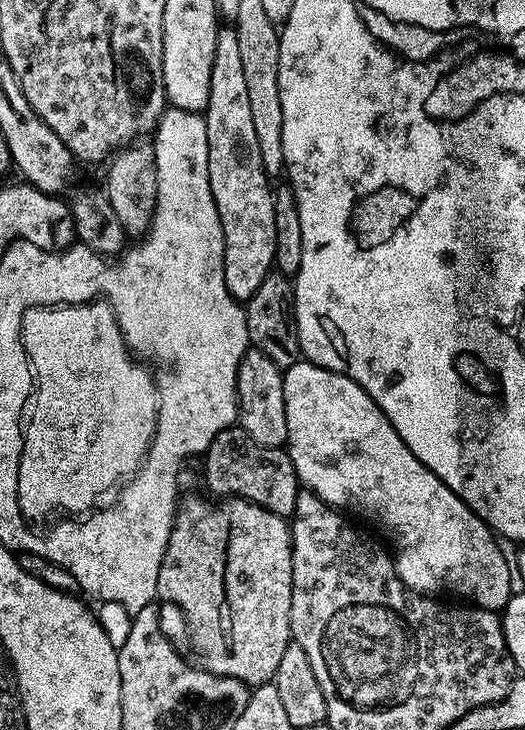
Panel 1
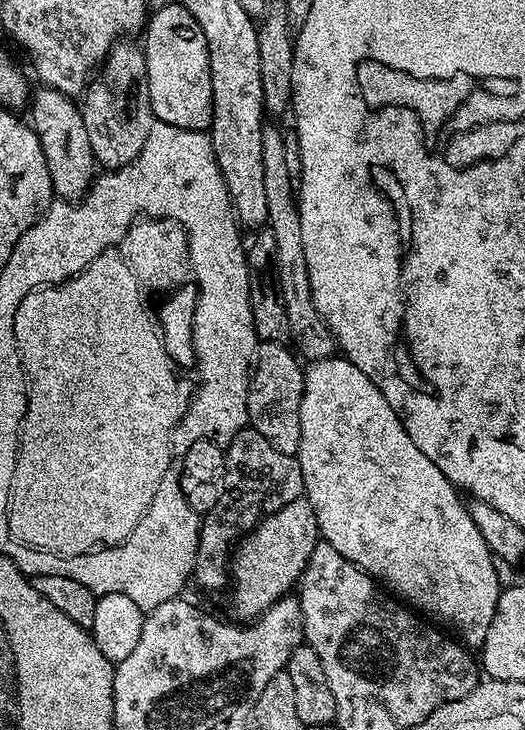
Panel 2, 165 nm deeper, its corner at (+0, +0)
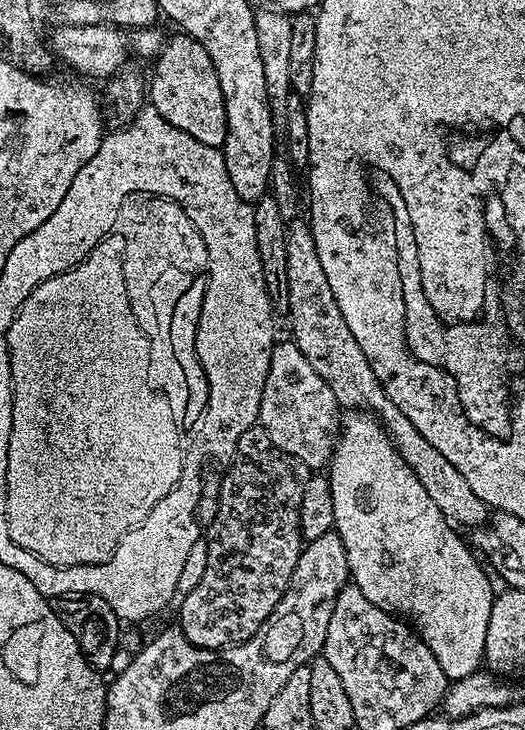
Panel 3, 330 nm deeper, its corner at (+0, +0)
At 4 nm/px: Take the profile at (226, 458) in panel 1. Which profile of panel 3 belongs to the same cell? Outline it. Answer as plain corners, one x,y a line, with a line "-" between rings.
257,426
238,438
236,454
227,468
228,473
220,484
220,509
212,525
206,528
208,553
204,556
204,573
180,604
178,627
184,631
184,637
199,648
228,648
255,636
286,594
306,543
300,526
300,507
310,470
301,460
278,450
264,429

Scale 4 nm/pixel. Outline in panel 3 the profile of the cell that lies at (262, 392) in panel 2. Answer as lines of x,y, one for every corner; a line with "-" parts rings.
281,339
272,348
270,370
262,390
259,427
278,450
298,458
309,470
320,470
332,458
336,437
340,434
342,409
334,398
334,390
306,362
306,354
291,339

